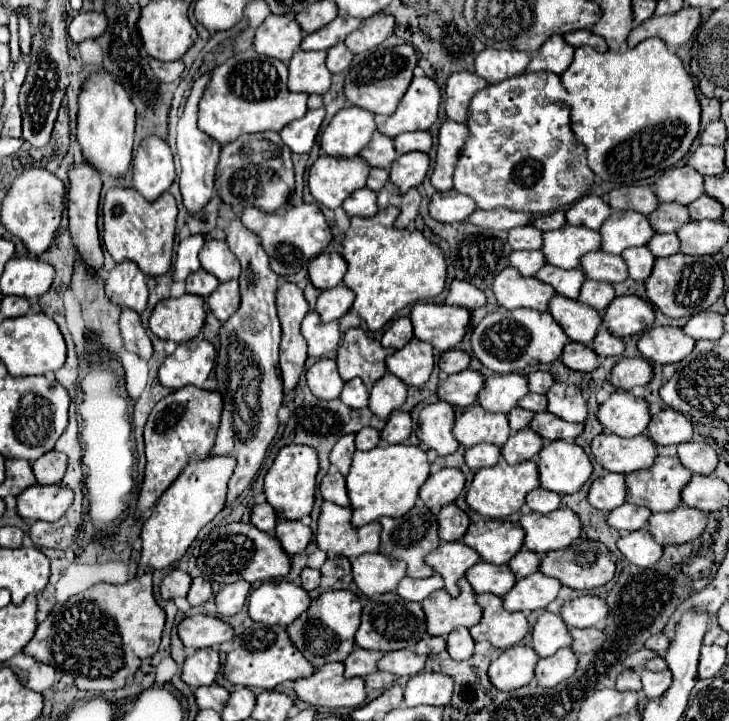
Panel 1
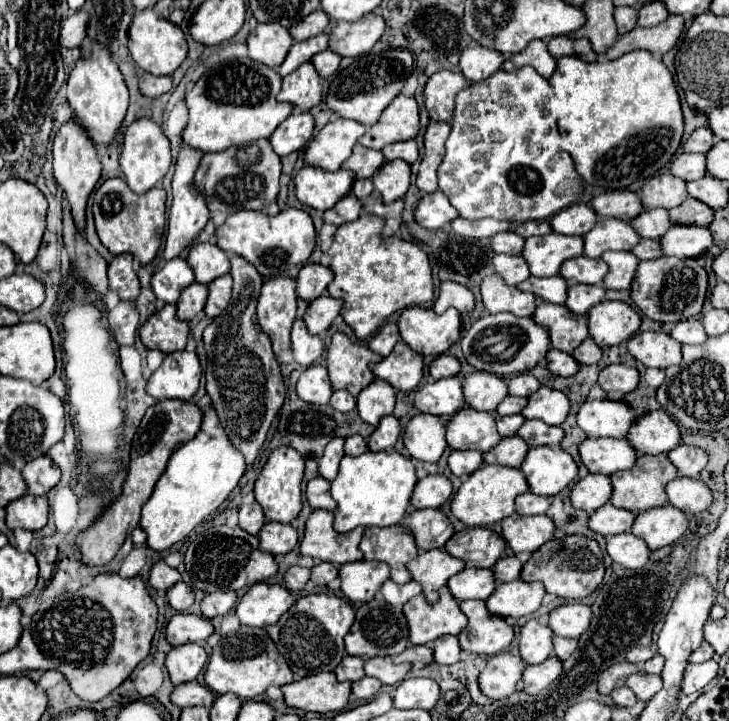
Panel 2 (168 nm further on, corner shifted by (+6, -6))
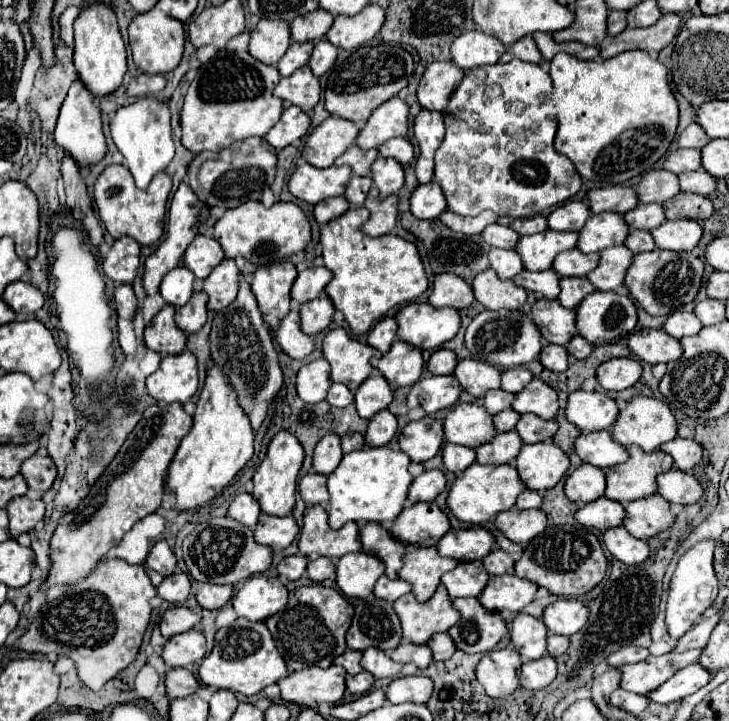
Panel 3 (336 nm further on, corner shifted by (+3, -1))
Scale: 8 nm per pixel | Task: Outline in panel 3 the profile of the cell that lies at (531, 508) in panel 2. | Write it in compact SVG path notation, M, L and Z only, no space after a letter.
M525 489L525 491L519 495L515 507L517 507L517 509L533 509L533 507L539 507L541 501L543 501L541 493L531 491L531 489Z

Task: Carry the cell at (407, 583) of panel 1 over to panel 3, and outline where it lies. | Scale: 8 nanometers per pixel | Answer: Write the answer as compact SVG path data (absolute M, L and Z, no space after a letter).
M379 577L379 581L375 583L375 589L373 589L373 595L375 597L381 597L385 601L397 601L401 595L409 593L411 591L411 585L407 581L401 581L401 579L389 579L389 577Z

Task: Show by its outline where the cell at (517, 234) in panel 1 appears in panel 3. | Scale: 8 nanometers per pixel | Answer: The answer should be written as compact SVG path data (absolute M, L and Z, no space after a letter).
M499 223L487 225L487 227L483 229L481 237L483 237L491 247L501 247L501 249L515 249L517 239L519 239L519 235L513 233L513 229L505 227L505 225L499 225Z

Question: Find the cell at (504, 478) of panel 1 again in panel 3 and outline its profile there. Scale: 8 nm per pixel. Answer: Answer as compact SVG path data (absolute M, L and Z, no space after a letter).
M469 465L461 477L455 479L455 483L449 489L447 495L447 507L451 513L465 523L479 525L495 517L499 511L507 511L515 505L519 493L525 491L523 481L517 475L517 469L513 465Z

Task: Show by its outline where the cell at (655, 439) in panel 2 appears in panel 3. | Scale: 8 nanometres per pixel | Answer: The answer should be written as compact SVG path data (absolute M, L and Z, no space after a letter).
M637 395L619 411L619 419L611 427L611 437L613 437L613 441L621 443L623 447L639 445L643 451L655 451L655 449L659 449L659 445L677 437L677 421L675 421L671 409L663 401L645 397L645 395Z

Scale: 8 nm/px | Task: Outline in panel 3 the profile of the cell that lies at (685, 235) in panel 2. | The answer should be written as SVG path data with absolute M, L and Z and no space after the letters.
M677 219L665 221L657 229L651 231L657 249L671 249L671 251L691 251L701 239L701 225L693 219Z

